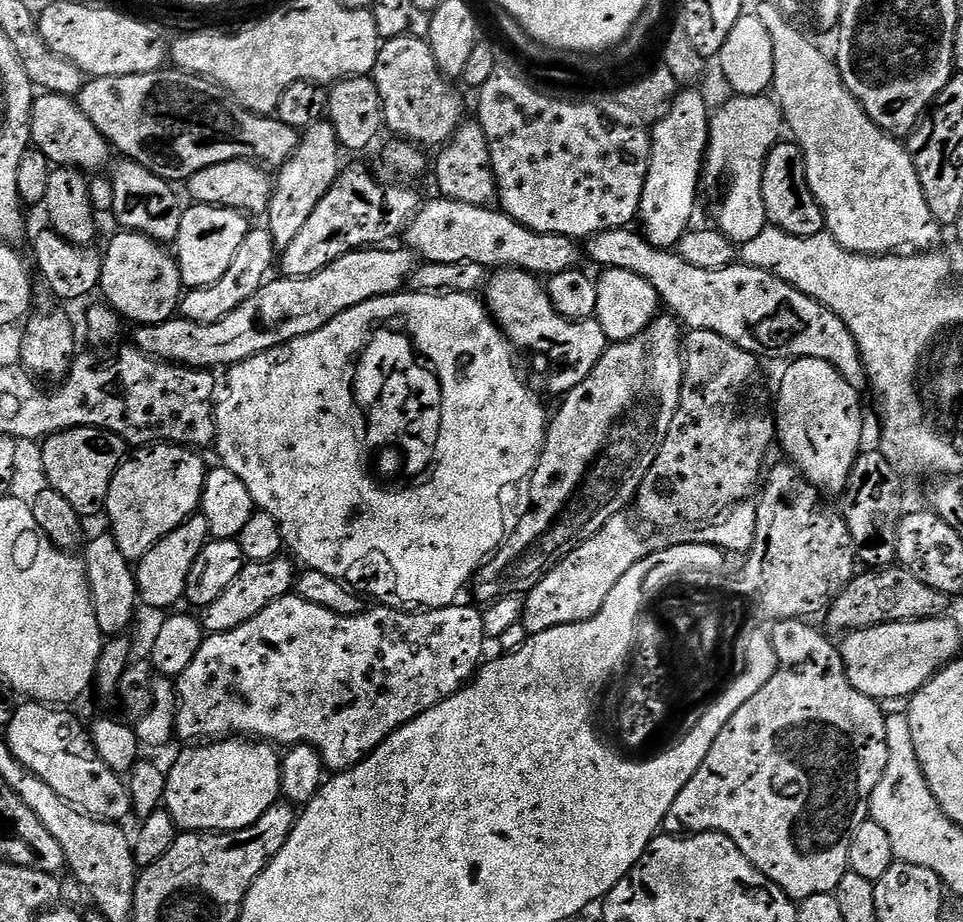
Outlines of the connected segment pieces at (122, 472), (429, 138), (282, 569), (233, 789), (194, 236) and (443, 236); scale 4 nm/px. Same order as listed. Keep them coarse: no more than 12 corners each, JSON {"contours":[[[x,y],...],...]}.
{"contours":[[[179,444],[133,451],[106,517],[138,562],[197,515],[210,471]],[[423,36],[381,43],[374,79],[387,131],[443,146],[461,89]],[[284,554],[245,563],[198,619],[205,633],[238,630],[295,589]],[[271,743],[188,746],[166,772],[177,829],[237,832],[281,799]],[[185,207],[174,255],[185,289],[230,270],[250,231],[237,208]],[[435,199],[402,236],[427,263],[537,278],[581,263],[570,236]]]}

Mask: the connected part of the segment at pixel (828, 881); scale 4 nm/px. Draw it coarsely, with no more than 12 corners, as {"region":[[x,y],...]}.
{"region":[[812,624],[663,827],[726,834],[794,902],[835,893],[886,712]]}

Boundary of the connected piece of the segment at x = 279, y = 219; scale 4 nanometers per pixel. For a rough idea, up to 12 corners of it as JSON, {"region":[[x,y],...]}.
{"region":[[331,122],[303,129],[278,170],[266,227],[294,242],[342,171]]}

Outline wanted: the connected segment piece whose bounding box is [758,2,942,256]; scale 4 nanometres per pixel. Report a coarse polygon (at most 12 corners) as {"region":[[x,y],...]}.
{"region":[[779,3],[771,91],[848,252],[935,249],[912,152]]}

